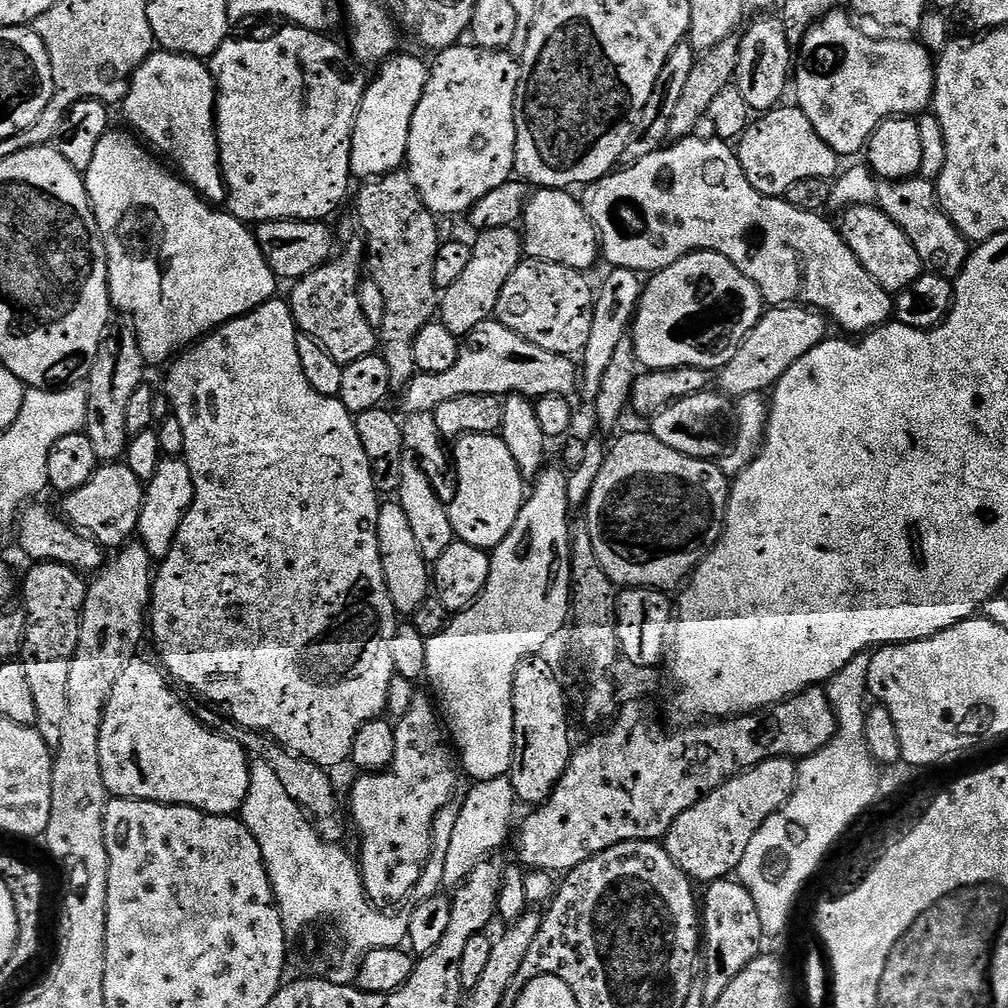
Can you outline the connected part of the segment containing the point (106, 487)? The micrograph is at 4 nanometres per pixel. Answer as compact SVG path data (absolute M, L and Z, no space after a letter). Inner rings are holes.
M104 462L97 467L95 474L78 490L63 497L64 520L93 538L104 550L119 550L137 535L140 527L140 515L144 505L145 481L130 470L123 462Z

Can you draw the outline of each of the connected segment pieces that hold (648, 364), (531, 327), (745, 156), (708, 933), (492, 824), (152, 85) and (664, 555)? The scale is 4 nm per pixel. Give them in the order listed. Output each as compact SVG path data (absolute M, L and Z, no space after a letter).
M692 252L678 262L666 266L660 272L651 273L652 280L643 285L636 306L636 319L632 321L630 335L636 351L636 362L641 369L654 372L671 372L674 368L703 368L719 370L738 354L738 346L758 326L764 317L764 296L722 254L717 252Z
M521 259L514 274L506 278L506 286L502 286L495 319L514 330L514 334L534 342L534 346L542 346L542 350L575 357L583 353L584 347L590 342L594 288L588 285L588 278L585 273L570 266Z
M777 106L770 112L757 115L749 123L746 131L740 135L734 148L750 186L754 186L754 190L758 190L763 196L783 197L790 190L790 186L794 186L794 182L802 182L802 178L832 178L842 168L841 157L837 156L835 150L826 142L822 142L818 130L814 130L814 122L806 118L801 108L798 106L784 107Z
M725 878L713 880L707 885L708 888L702 892L702 979L704 982L705 1005L718 1002L719 996L726 991L726 986L750 966L755 956L761 955L760 943L766 940L762 930L762 918L758 918L758 906L754 906L754 898L750 898L750 890L740 884L739 879Z
M509 777L477 781L465 800L461 801L458 821L454 824L453 837L443 867L444 888L454 890L460 886L481 861L498 849L506 840L512 822L515 792Z
M156 50L129 80L122 109L125 118L132 123L133 133L143 137L161 157L169 156L177 164L179 175L195 192L220 206L225 203L226 193L216 137L216 94L212 70L205 61Z
M645 430L645 432L628 432L616 445L607 449L604 457L604 465L602 466L602 474L598 474L598 482L594 482L594 490L590 490L588 495L588 502L586 505L586 523L590 530L590 542L594 542L594 554L598 554L598 562L602 562L602 570L606 570L606 574L612 579L612 583L617 586L623 586L624 588L658 588L661 590L673 590L672 588L679 589L681 585L685 583L691 577L692 573L696 571L696 567L708 557L713 546L720 541L720 535L724 533L724 519L726 518L726 510L728 509L728 494L730 491L730 480L729 477L722 474L719 463L713 462L708 458L701 458L699 456L687 456L685 452L679 452L674 450L670 446L666 446L666 442L662 442L659 438L651 431Z

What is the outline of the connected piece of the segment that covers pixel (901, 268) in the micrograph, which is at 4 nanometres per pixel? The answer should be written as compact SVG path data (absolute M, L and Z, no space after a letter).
M854 204L851 208L843 209L841 216L844 217L838 220L840 237L846 242L846 246L850 246L850 250L854 250L854 258L858 258L858 262L866 266L866 274L870 274L870 278L874 278L878 286L895 294L906 290L906 286L924 275L918 250L914 250L910 238L906 238L906 234L902 234L902 230L898 230L894 222L890 222L881 208L869 204Z

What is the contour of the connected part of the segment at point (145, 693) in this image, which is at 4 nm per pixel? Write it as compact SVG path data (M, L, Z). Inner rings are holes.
M143 658L132 660L130 666L126 666L126 670L122 670L122 678L118 678L118 682L114 682L114 690L108 699L102 722L102 734L98 742L98 754L102 762L102 778L106 782L109 793L121 800L149 800L159 804L181 804L187 808L196 808L199 812L208 812L212 816L230 816L239 813L240 807L246 802L246 794L250 790L252 764L248 753L242 746L238 746L238 742L234 742L230 738L222 738L217 732L210 731L199 719L195 720L191 710L172 693L173 685L170 683L169 677L155 663L153 664Z

